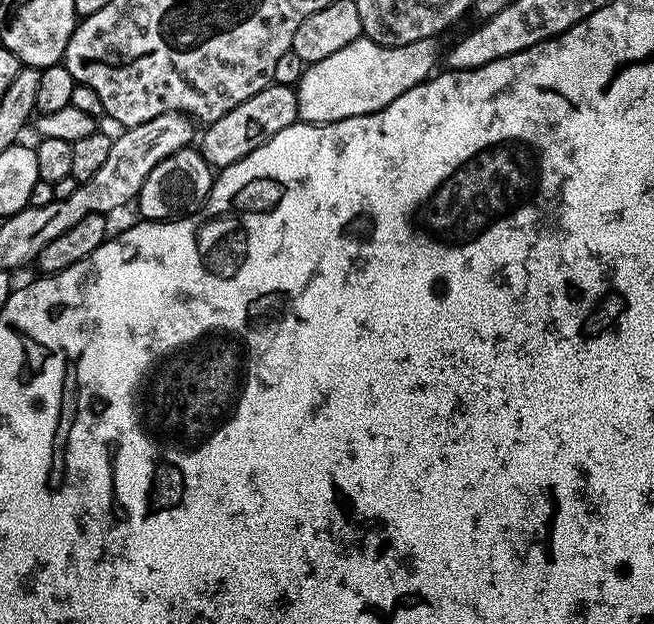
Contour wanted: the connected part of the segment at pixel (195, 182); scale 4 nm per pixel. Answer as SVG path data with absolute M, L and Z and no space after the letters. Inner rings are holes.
M189 146L170 154L170 158L162 158L150 174L146 174L146 182L142 182L142 190L134 201L140 207L140 216L145 220L180 220L198 212L212 192L214 169L206 162L206 158L195 147Z

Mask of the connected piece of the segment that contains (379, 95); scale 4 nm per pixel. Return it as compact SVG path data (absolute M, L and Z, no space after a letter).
M361 36L358 39L355 39L354 42L350 42L346 47L342 47L341 50L338 50L335 54L330 54L330 57L322 59L320 62L314 64L309 64L305 67L303 75L300 77L299 83L296 85L298 98L298 118L306 124L329 124L332 121L342 121L350 117L360 117L368 116L370 113L377 112L380 109L384 109L386 105L389 105L394 99L398 98L414 87L418 83L423 83L434 71L434 66L438 60L438 56L442 54L442 48L440 52L440 43L441 41L434 36L430 38L422 38L417 42L408 43L406 46L398 47L383 47L380 43L374 42L372 39Z

